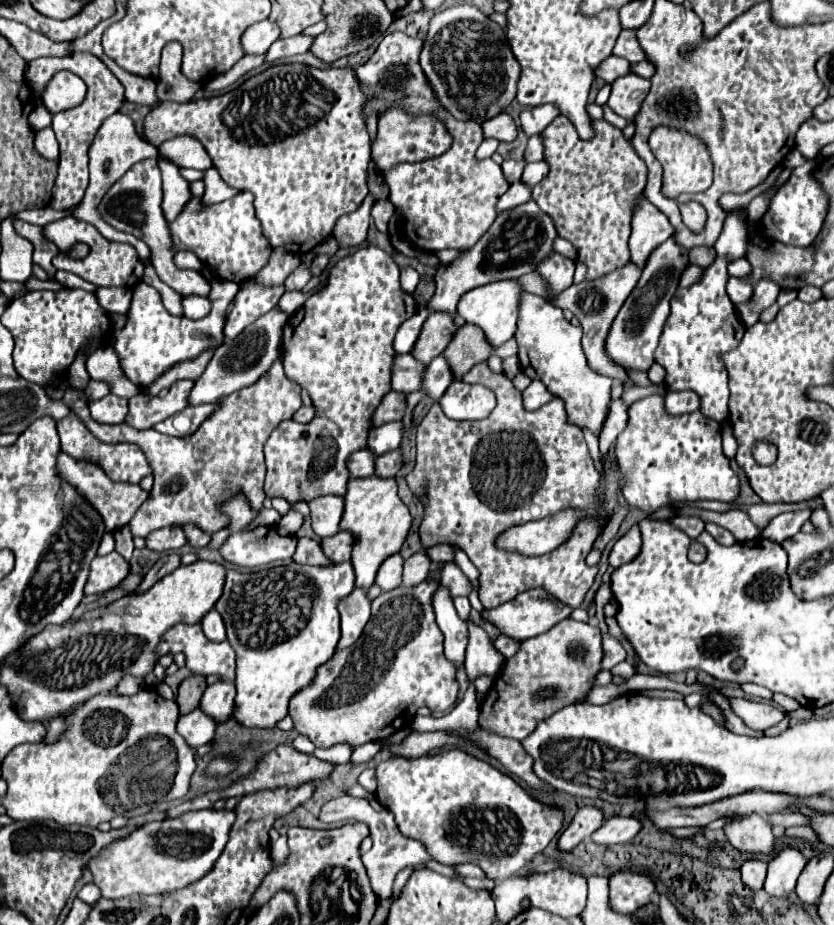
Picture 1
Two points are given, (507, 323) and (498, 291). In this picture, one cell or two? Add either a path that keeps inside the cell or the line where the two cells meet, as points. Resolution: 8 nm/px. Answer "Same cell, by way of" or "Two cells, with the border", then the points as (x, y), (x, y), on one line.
Same cell, by way of (506, 304)

